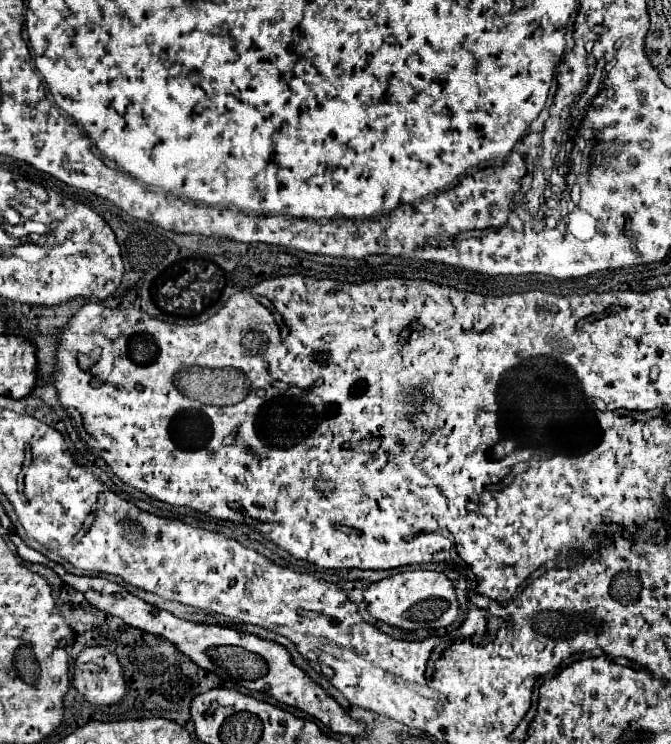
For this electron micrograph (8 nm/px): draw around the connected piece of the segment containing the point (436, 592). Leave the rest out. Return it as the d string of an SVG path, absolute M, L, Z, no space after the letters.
M404 571L372 583L364 591L364 601L374 619L390 623L400 629L442 629L452 625L460 615L460 603L452 581L438 571Z

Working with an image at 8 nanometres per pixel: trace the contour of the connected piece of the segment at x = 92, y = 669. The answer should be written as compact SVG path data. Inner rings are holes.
M88 647L76 659L76 691L94 705L118 703L126 693L126 681L118 657L106 647Z

